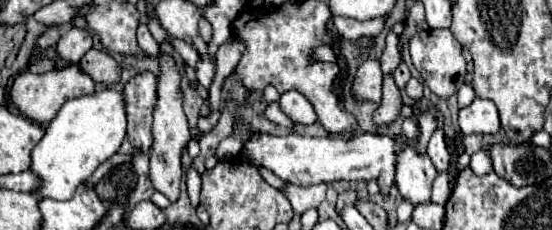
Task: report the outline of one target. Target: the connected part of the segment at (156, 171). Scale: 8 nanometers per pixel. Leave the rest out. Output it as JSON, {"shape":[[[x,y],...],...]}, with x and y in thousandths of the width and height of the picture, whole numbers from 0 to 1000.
{"shape":[[[310,239],[288,248],[288,370],[284,370],[284,457],[277,483],[277,639],[274,639],[274,787],[281,830],[295,839],[310,883],[324,865],[324,804],[328,804],[328,657],[335,648],[339,613],[346,604],[346,570],[339,552],[339,509],[332,483],[332,387],[328,387],[328,317]]]}

